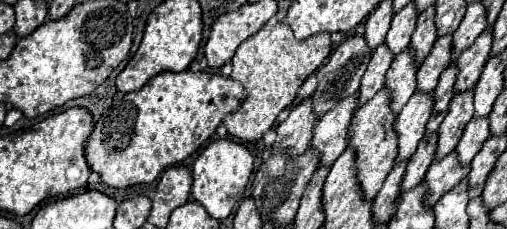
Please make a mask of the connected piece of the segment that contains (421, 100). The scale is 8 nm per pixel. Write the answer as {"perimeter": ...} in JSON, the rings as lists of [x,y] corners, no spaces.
{"perimeter":[[[415,92],[409,102],[403,106],[403,110],[397,116],[395,132],[399,134],[399,156],[397,162],[409,158],[413,150],[417,148],[419,140],[425,136],[427,120],[433,112],[433,94],[421,94]]]}

